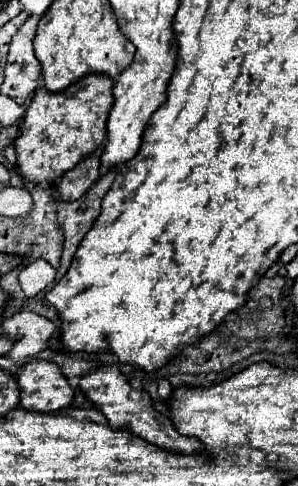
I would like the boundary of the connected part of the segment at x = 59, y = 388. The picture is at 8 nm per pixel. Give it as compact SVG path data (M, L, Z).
M29 360L17 374L21 406L25 410L53 412L71 406L73 388L59 366L49 360Z

